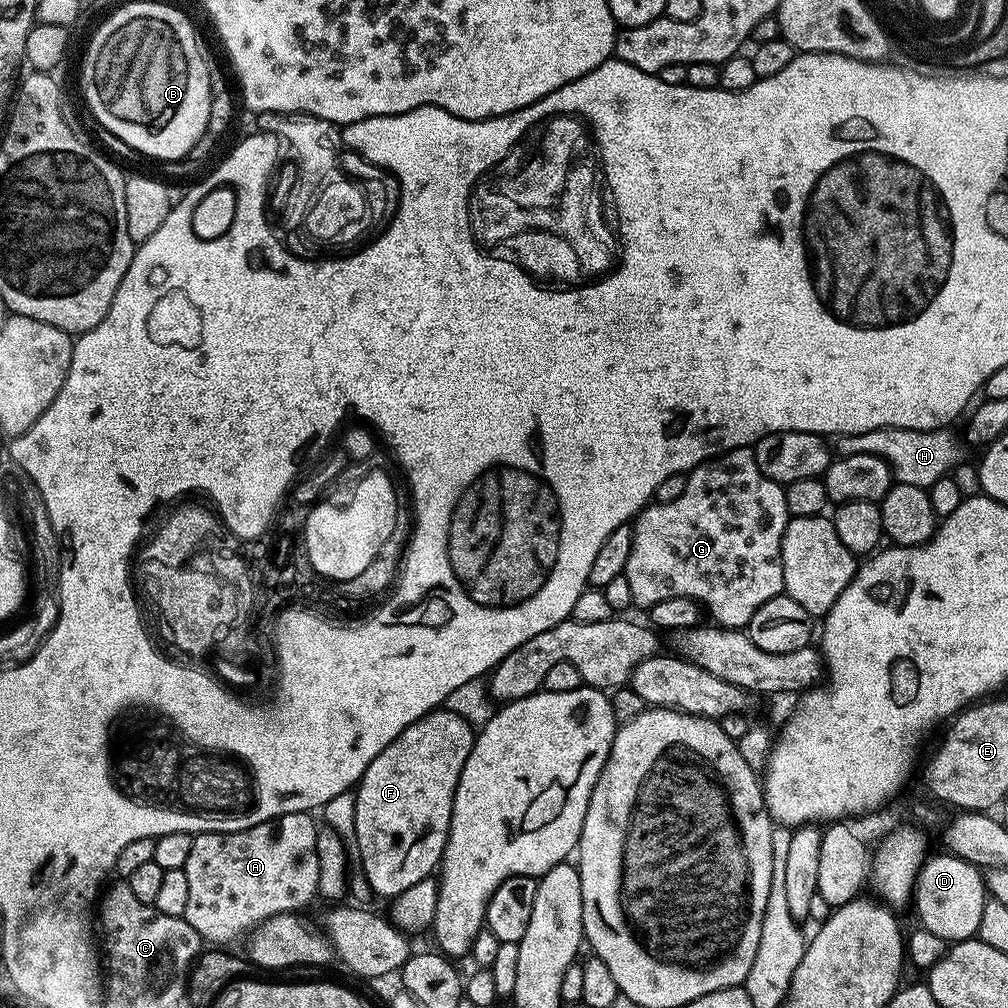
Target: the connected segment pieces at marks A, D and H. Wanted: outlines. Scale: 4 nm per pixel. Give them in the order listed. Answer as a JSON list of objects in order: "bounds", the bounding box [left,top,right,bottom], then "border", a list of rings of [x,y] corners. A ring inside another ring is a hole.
[{"bounds":[183,812,318,946],"border":[[[291,812],[290,814],[282,814],[281,816],[275,816],[272,820],[267,820],[261,824],[255,824],[250,826],[246,830],[238,830],[237,832],[201,832],[199,834],[193,835],[192,845],[190,846],[190,858],[186,858],[186,866],[184,867],[184,873],[186,874],[186,882],[190,889],[190,894],[186,901],[186,910],[184,911],[183,918],[186,922],[190,922],[190,926],[194,926],[197,934],[201,936],[205,941],[213,940],[213,945],[216,946],[228,946],[231,940],[236,940],[241,936],[241,938],[247,937],[251,933],[252,929],[257,928],[260,923],[266,918],[270,918],[274,914],[282,914],[283,912],[296,912],[297,910],[304,910],[304,907],[311,902],[312,899],[317,899],[318,896],[318,850],[316,849],[316,833],[318,831],[318,824],[315,824],[311,820],[311,815],[308,812]]]},{"bounds":[914,854,986,942],"border":[[[951,854],[929,855],[916,875],[914,905],[919,927],[949,942],[971,940],[980,931],[986,903],[981,869]]]},{"bounds":[837,427,960,489],"border":[[[884,427],[874,431],[864,431],[858,435],[840,436],[837,451],[844,456],[850,454],[872,453],[887,461],[897,483],[902,482],[929,489],[946,476],[959,461],[960,448],[956,438],[947,429],[934,431],[906,430],[902,427]]]}]

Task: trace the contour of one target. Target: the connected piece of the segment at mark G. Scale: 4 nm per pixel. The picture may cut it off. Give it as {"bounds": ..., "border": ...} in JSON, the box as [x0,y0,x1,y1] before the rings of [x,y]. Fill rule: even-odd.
{"bounds":[624,447,790,630],"border":[[[751,447],[735,448],[729,452],[725,452],[713,459],[706,460],[697,468],[687,473],[688,481],[686,482],[686,490],[679,498],[674,498],[674,502],[666,502],[665,504],[657,504],[655,502],[648,505],[639,516],[635,517],[632,524],[632,532],[634,534],[634,546],[630,550],[630,558],[624,567],[624,576],[630,582],[630,591],[633,594],[633,605],[638,609],[650,610],[658,602],[666,602],[666,598],[674,598],[675,596],[689,596],[692,600],[699,602],[713,616],[715,623],[721,628],[735,628],[737,630],[747,629],[750,618],[754,618],[754,614],[762,606],[766,606],[766,602],[770,602],[770,598],[781,595],[784,592],[784,575],[782,574],[782,538],[784,531],[790,519],[788,515],[788,507],[786,506],[786,494],[784,493],[785,485],[779,484],[776,480],[772,480],[766,474],[762,474],[762,470],[756,461],[756,453]]]}

